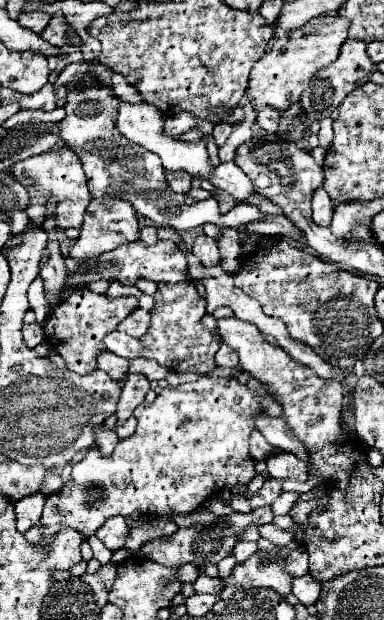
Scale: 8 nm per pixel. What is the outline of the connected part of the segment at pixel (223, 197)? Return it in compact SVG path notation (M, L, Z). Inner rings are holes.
M212 191L212 197L214 197L214 199L218 201L218 205L220 205L220 215L226 215L228 211L238 204L238 201L226 193L226 191Z

